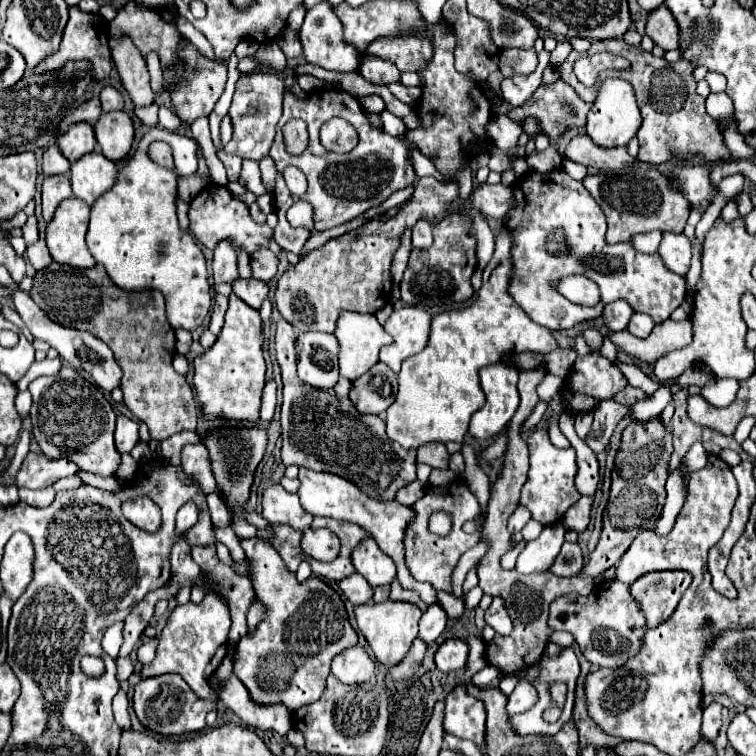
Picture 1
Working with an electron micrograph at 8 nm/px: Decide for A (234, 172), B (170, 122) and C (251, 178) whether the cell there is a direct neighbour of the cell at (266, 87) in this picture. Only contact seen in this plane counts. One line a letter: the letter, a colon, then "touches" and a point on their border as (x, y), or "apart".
A: touches (232, 154)
B: apart
C: touches (252, 159)

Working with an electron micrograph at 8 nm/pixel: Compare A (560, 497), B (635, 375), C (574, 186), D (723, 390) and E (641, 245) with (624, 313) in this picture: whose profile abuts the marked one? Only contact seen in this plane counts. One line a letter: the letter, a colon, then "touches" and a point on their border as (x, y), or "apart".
A: apart
B: apart
C: touches (618, 299)
D: apart
E: apart

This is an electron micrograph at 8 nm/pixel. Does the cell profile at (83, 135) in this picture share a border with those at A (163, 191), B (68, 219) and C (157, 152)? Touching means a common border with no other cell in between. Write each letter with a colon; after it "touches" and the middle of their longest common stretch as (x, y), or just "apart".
A: apart
B: apart
C: apart

